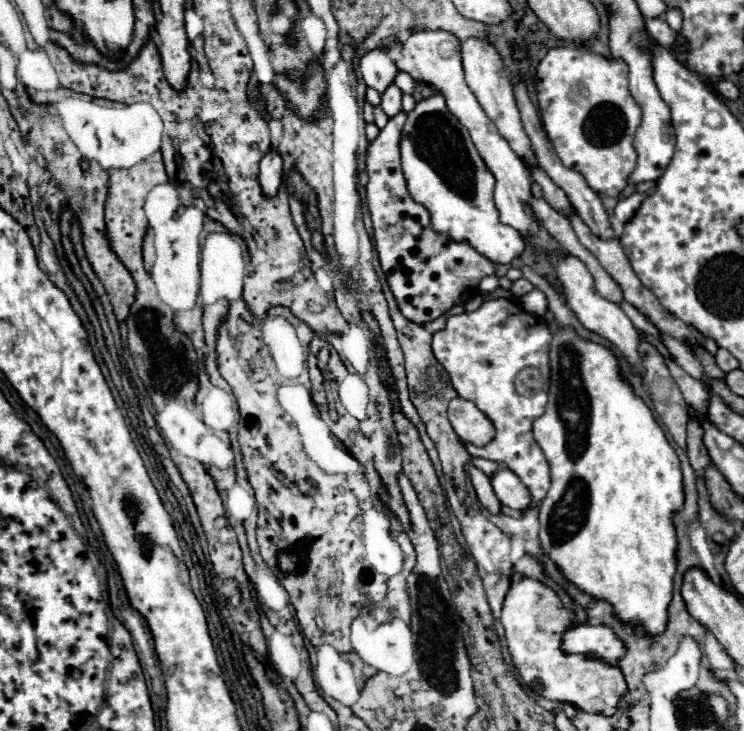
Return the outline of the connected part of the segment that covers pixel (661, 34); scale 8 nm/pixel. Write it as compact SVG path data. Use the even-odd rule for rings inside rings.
M648 18L646 20L646 30L664 48L672 48L672 44L676 42L676 34L664 18Z

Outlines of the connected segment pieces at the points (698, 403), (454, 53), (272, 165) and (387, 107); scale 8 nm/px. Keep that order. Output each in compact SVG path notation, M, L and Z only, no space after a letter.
M664 356L664 364L668 366L674 382L678 384L684 400L688 404L692 404L694 408L698 408L704 416L706 416L706 402L708 402L708 392L702 386L702 382L696 382L696 378L692 378L688 372L684 372L682 366L678 366L678 362L674 358Z
M414 30L408 40L400 42L400 54L402 58L394 62L398 70L408 72L412 78L422 80L430 86L434 86L438 92L444 94L448 110L460 120L462 126L466 126L478 154L486 162L488 170L496 178L496 190L494 190L494 204L500 214L500 222L512 226L520 232L524 240L532 238L532 224L534 224L534 212L530 208L532 192L530 192L530 174L524 162L512 154L512 148L504 138L498 134L496 126L492 126L492 120L484 114L482 106L478 104L476 96L464 82L464 70L460 60L460 40L444 30Z
M270 150L262 158L258 178L260 178L262 194L268 198L274 198L278 194L280 184L282 184L282 158L276 154L276 150Z
M388 86L384 92L382 92L382 110L386 112L386 116L396 116L400 110L402 110L402 95L398 86Z

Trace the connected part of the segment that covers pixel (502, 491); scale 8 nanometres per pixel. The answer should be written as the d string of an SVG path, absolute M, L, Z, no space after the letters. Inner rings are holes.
M504 468L494 472L490 482L492 482L494 494L504 506L510 506L516 510L524 510L530 506L530 492L512 470Z

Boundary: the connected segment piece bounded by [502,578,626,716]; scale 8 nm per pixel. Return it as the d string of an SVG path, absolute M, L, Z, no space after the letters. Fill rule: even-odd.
M512 580L502 608L502 626L516 670L522 680L540 696L556 702L568 702L586 712L614 714L618 700L626 692L624 676L608 662L582 654L564 654L560 640L564 630L572 626L574 616L562 608L560 598L536 580Z

